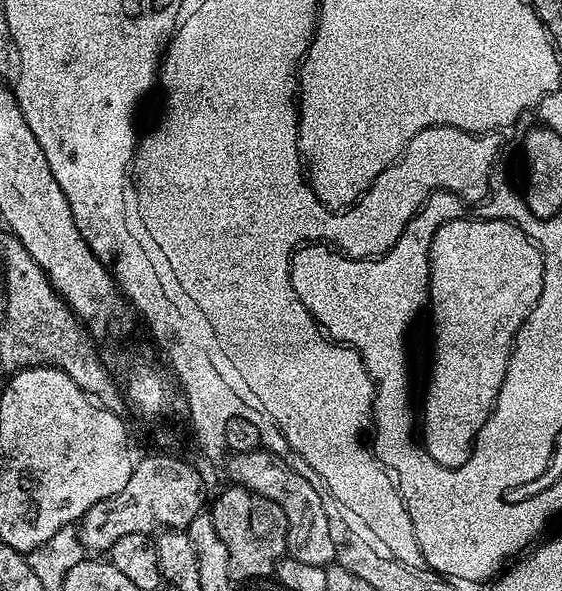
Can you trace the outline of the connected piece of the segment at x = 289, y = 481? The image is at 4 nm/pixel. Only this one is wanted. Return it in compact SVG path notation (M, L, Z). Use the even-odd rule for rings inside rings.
M265 449L250 450L244 454L232 453L231 459L227 462L227 474L232 483L243 486L246 490L251 490L255 494L265 496L265 500L273 500L281 512L285 512L285 524L287 525L287 554L290 557L301 560L303 564L322 566L324 568L332 565L336 561L337 551L333 544L333 536L329 536L329 520L325 516L324 495L320 487L311 478L306 478L301 472L293 472L289 464L285 464L283 458L278 458L276 454L270 454Z

